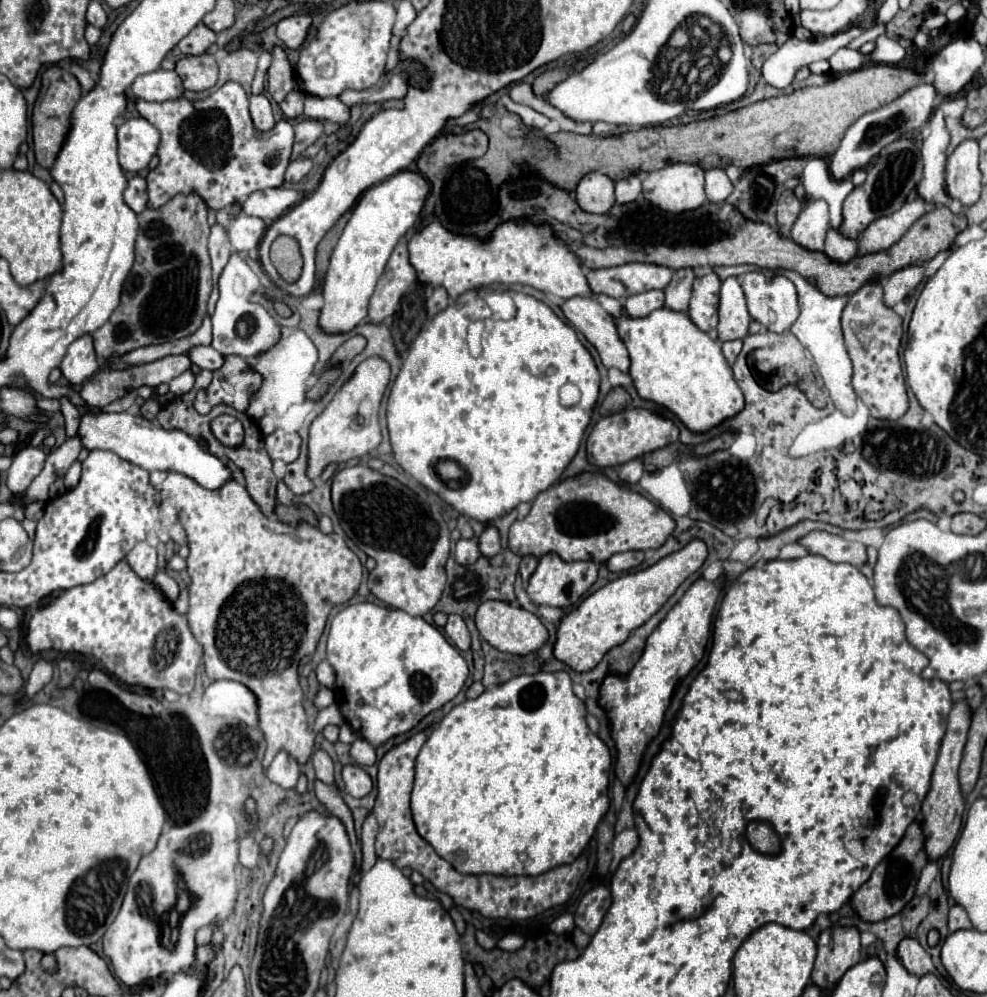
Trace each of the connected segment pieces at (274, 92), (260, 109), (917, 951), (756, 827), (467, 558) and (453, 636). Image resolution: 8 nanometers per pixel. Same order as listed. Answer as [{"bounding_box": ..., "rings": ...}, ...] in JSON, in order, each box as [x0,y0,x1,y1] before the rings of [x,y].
[{"bounding_box":[267,47,295,103],"rings":[[[273,47],[273,61],[267,71],[267,91],[273,101],[281,103],[287,93],[295,89],[295,77],[293,77],[293,67],[287,59],[287,53],[283,47]]]},{"bounding_box":[249,95,275,131],"rings":[[[251,95],[249,97],[251,103],[251,119],[257,131],[269,131],[275,125],[273,119],[273,111],[271,111],[271,103],[265,95]]]},{"bounding_box":[897,937,935,977],"rings":[[[905,937],[905,939],[899,941],[899,945],[897,945],[897,957],[899,957],[903,967],[911,975],[923,977],[923,975],[935,971],[929,953],[925,953],[925,949],[913,937]]]},{"bounding_box":[747,821,781,853],"rings":[[[761,821],[749,823],[747,825],[747,839],[749,839],[751,847],[759,853],[779,853],[781,839],[767,823],[761,823]]]},{"bounding_box":[455,539,481,565],"rings":[[[459,539],[455,545],[455,559],[459,565],[471,565],[481,557],[479,545],[475,539]]]},{"bounding_box":[445,615,471,651],"rings":[[[449,615],[449,621],[445,625],[445,633],[447,637],[453,641],[453,645],[461,651],[467,651],[469,645],[471,645],[471,639],[469,639],[469,631],[463,623],[463,619],[459,615]]]}]

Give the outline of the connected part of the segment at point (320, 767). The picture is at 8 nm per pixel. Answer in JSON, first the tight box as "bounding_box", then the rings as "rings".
{"bounding_box":[313,749,333,783],"rings":[[[319,749],[313,753],[313,767],[317,773],[317,779],[323,783],[333,783],[333,761],[327,755],[327,751]]]}

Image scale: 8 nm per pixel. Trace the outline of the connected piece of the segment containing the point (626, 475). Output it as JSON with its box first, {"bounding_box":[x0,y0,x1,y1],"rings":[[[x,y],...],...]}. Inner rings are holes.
{"bounding_box":[619,459,643,485],"rings":[[[633,459],[629,463],[625,463],[621,469],[619,469],[619,479],[623,483],[629,483],[629,485],[635,485],[641,477],[643,477],[643,461],[641,459]]]}

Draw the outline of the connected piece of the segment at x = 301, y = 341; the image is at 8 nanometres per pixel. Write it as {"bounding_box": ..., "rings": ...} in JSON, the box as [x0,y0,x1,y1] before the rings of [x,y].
{"bounding_box":[253,327,317,413],"rings":[[[283,327],[281,341],[267,353],[259,355],[257,363],[253,365],[253,369],[263,375],[263,385],[255,393],[255,397],[265,403],[267,413],[283,411],[281,401],[293,401],[293,403],[305,401],[305,381],[311,377],[315,363],[317,363],[317,349],[311,343],[311,339],[305,335],[305,331]]]}

